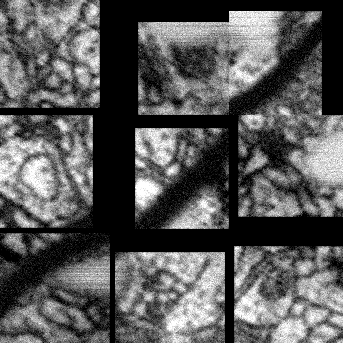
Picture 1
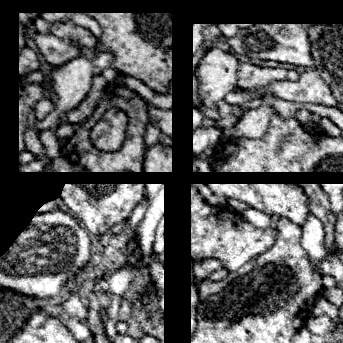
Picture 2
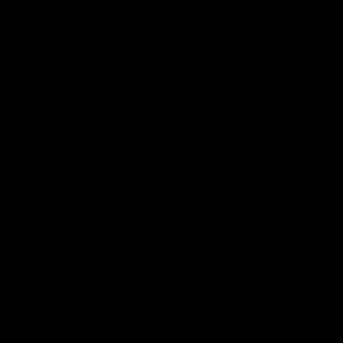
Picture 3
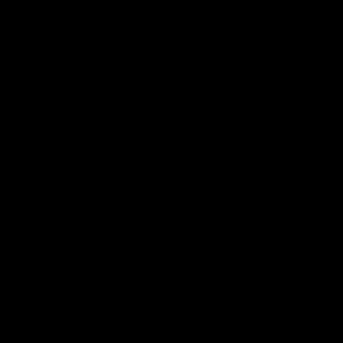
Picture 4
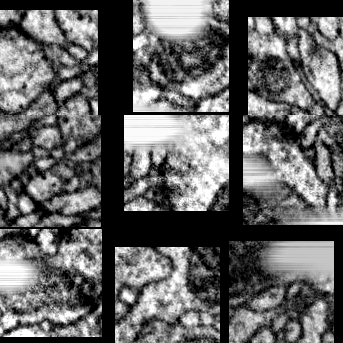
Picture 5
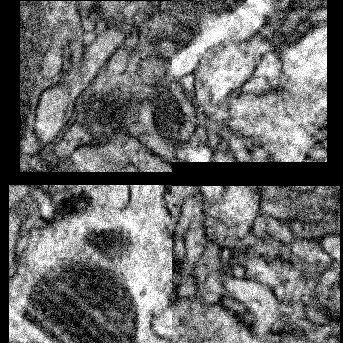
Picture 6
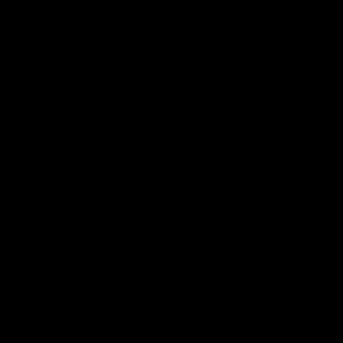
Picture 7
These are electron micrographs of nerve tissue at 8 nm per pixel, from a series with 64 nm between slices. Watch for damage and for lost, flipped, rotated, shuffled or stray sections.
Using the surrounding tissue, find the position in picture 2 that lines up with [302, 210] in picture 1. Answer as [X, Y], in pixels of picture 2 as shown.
[213, 47]

